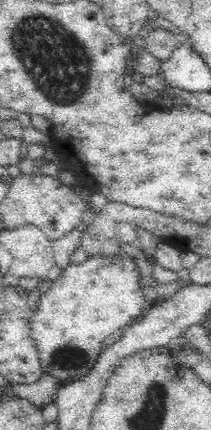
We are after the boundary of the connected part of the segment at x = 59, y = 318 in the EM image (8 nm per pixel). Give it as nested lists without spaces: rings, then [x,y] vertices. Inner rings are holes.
[[[120,251],[118,255],[89,256],[81,264],[69,264],[64,268],[45,293],[40,296],[36,311],[29,321],[31,338],[36,342],[41,371],[65,384],[83,378],[93,369],[102,349],[107,345],[107,336],[121,327],[137,321],[149,308],[149,302],[141,291],[140,273],[133,257]]]

